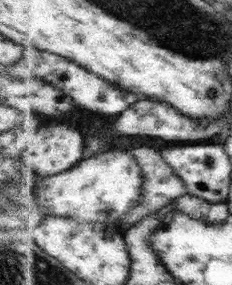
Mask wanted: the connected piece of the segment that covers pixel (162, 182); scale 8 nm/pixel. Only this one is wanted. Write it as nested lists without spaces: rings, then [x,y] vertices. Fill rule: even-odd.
[[[134,148],[130,152],[142,166],[144,184],[141,200],[121,220],[120,230],[124,233],[171,201],[188,195],[187,183],[175,173],[161,152],[154,148]]]

